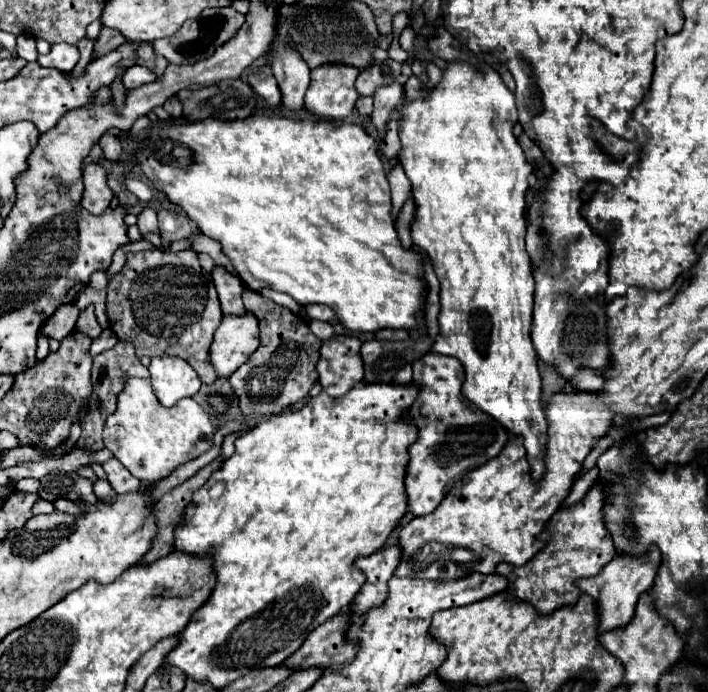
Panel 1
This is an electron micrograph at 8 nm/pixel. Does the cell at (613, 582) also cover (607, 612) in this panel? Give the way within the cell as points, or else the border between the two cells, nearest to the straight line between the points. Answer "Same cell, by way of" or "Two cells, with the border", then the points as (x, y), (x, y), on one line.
Same cell, by way of (610, 598)

